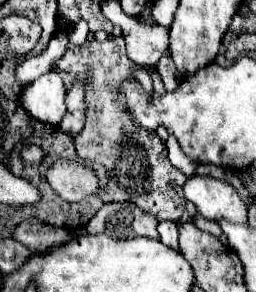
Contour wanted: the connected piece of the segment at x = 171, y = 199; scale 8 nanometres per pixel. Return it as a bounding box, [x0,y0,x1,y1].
[55,36,187,222]

